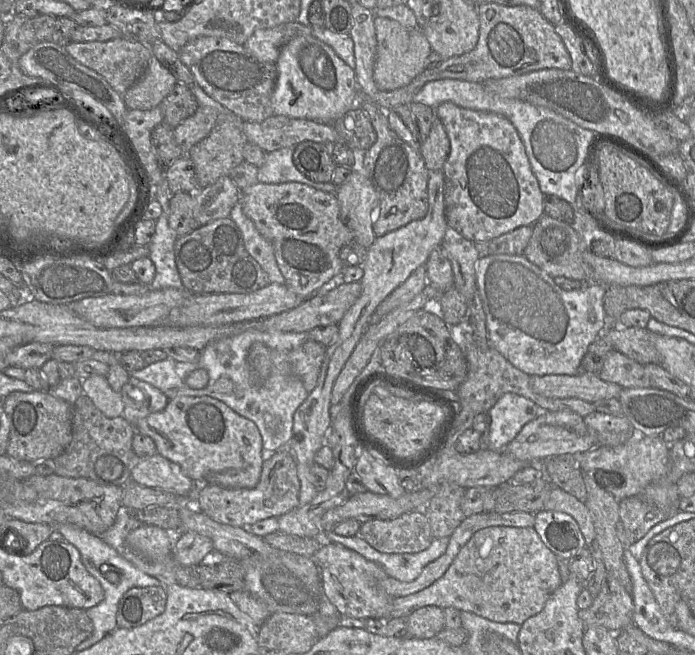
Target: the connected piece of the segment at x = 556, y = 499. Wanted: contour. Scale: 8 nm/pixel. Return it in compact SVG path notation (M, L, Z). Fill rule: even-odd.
M552 487L543 510L563 512L575 519L584 537L586 546L590 546L595 539L595 529L591 514L585 503L579 501L566 491Z

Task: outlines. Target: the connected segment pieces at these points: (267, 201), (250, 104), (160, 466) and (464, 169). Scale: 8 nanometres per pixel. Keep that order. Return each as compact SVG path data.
M257 182L241 190L240 201L244 214L271 243L278 267L289 289L306 300L340 280L345 267L339 252L344 245L354 241L354 237L340 218L340 206L335 193L321 191L298 182L281 184Z
M211 36L188 42L178 54L193 74L195 82L244 122L262 122L274 115L271 99L277 80L276 63L256 58L243 45L227 38Z
M159 453L141 458L132 470L131 479L143 486L161 489L176 496L188 496L195 485L178 464Z
M443 102L435 108L450 140L450 152L443 166L445 216L448 226L466 239L486 241L521 226L532 226L544 215L543 193L534 175L523 142L505 117Z

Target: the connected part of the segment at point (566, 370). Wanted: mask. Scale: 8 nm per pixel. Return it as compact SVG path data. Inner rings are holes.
M524 255L479 257L475 276L490 347L529 376L579 373L588 347L607 328L603 307L606 285L585 283L581 289L564 290Z

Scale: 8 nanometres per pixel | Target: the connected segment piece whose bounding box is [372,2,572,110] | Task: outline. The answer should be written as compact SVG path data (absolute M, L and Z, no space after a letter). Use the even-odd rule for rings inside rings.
M484 2L476 6L479 17L479 39L476 47L465 54L443 60L434 68L427 68L408 85L390 92L378 92L372 99L381 109L410 105L415 94L428 82L457 79L483 83L548 68L571 69L571 57L555 26L538 9L525 5L504 6Z

